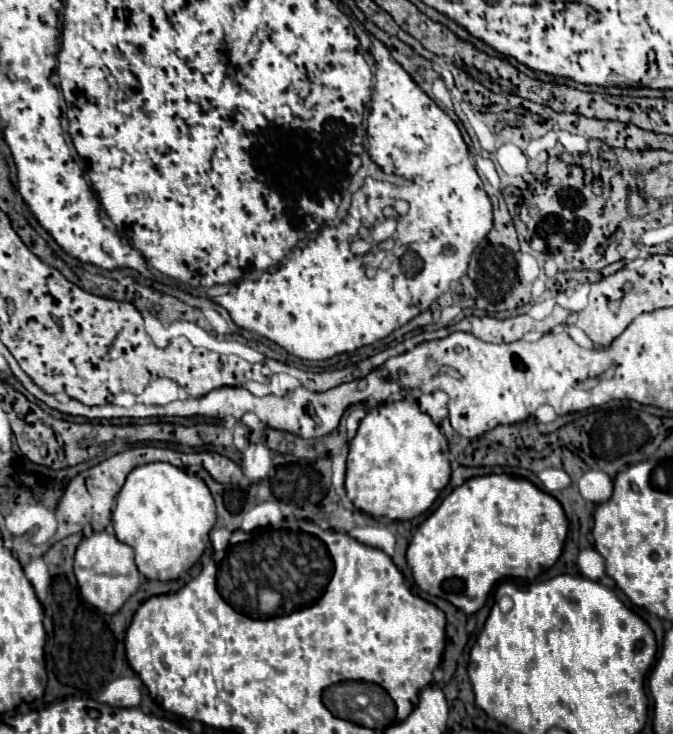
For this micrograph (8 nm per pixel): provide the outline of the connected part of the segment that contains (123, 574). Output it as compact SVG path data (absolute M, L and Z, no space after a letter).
M105 531L93 533L79 543L74 556L74 573L81 597L107 615L117 613L141 585L141 573L133 561L133 549Z

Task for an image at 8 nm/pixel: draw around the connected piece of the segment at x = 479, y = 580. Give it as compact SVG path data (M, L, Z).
M485 475L467 479L461 487L457 487L451 495L443 499L443 503L429 515L421 527L411 537L407 549L407 563L413 569L413 577L417 585L435 597L447 599L457 609L465 611L467 615L477 613L495 583L507 577L527 577L535 579L539 573L547 571L559 559L565 537L567 537L569 521L561 503L541 491L527 479L511 477L511 475Z

